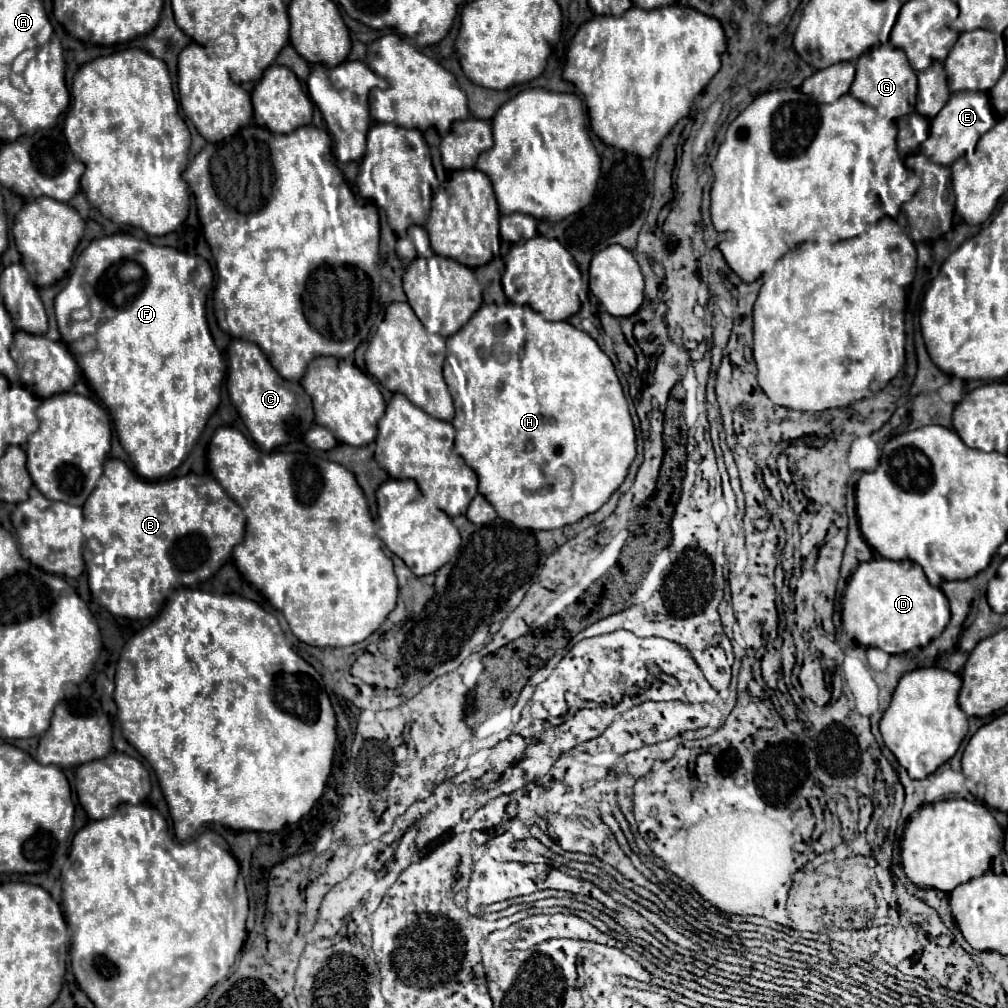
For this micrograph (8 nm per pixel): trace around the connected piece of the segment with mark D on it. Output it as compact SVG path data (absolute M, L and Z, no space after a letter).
M876 557L852 573L842 599L844 633L864 645L898 655L914 647L924 647L936 639L950 621L946 595L930 585L922 567L914 561L894 561Z

